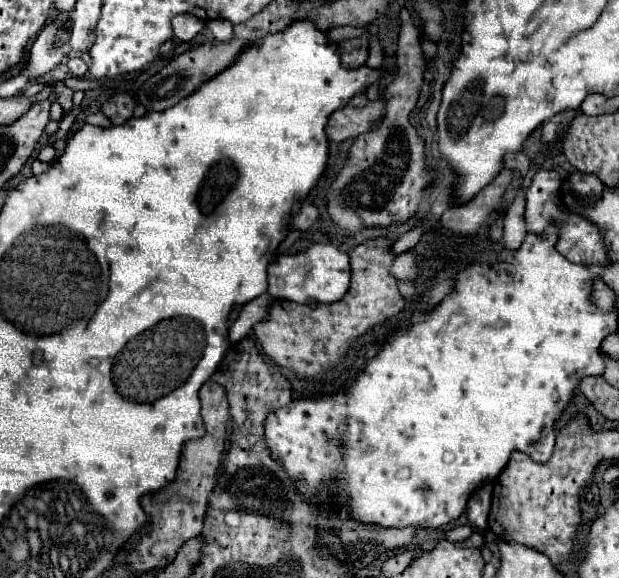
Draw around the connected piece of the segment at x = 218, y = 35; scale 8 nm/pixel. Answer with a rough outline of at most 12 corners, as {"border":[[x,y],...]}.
{"border":[[211,20],[205,26],[215,40],[229,42],[233,24],[227,20]]}

